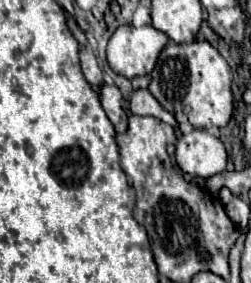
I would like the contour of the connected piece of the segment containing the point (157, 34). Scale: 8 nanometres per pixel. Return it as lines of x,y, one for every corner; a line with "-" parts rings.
132,25
118,27
108,41
108,63
114,73
128,79
150,75
166,43
168,37
152,25
140,29

